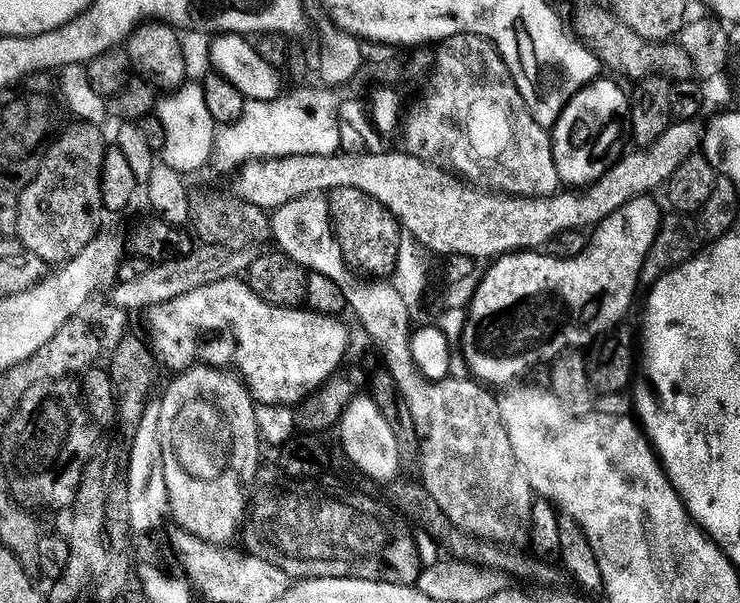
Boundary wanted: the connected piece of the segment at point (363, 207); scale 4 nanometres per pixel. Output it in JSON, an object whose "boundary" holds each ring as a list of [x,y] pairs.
{"boundary":[[[349,188],[334,190],[330,194],[330,203],[336,237],[339,238],[351,267],[361,273],[369,272],[367,275],[372,278],[391,277],[398,262],[402,229],[390,210],[386,210],[382,202],[370,198],[370,194]]]}

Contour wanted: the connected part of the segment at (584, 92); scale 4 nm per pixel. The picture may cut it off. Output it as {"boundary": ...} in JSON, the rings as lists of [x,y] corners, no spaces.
{"boundary":[[[597,78],[580,90],[580,93],[565,106],[565,110],[551,129],[554,166],[560,175],[561,185],[580,190],[591,186],[605,176],[610,167],[608,151],[626,132],[626,117],[630,112],[630,103],[612,80]]]}

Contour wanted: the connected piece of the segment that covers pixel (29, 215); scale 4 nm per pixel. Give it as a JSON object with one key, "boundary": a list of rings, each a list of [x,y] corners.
{"boundary":[[[76,122],[74,124],[73,128],[71,128],[71,126],[65,127],[59,137],[52,141],[52,147],[44,153],[44,161],[38,170],[38,174],[33,180],[27,181],[27,183],[24,184],[24,192],[20,195],[22,198],[22,206],[18,209],[16,236],[20,243],[26,246],[26,250],[38,254],[38,258],[42,258],[45,265],[48,266],[63,266],[69,264],[74,258],[78,258],[78,254],[82,254],[82,250],[86,250],[86,246],[90,246],[92,239],[101,231],[100,223],[106,219],[104,203],[102,202],[102,170],[104,169],[104,154],[106,151],[106,143],[104,144],[105,129],[98,125],[83,122]]]}

